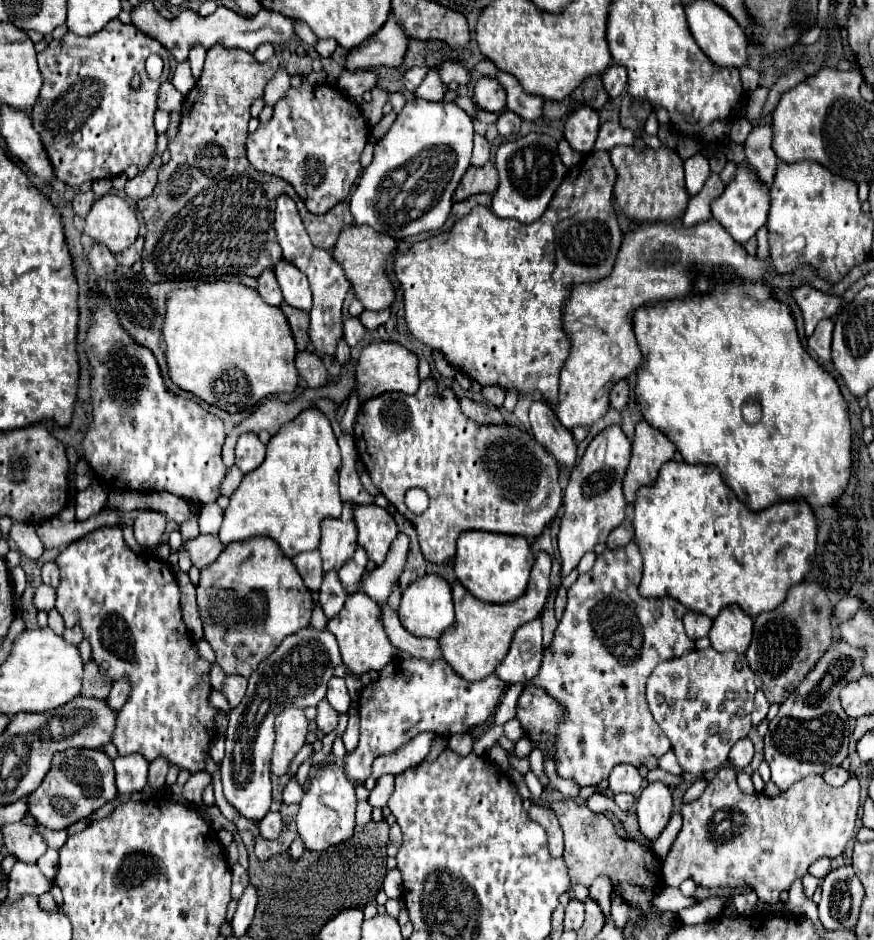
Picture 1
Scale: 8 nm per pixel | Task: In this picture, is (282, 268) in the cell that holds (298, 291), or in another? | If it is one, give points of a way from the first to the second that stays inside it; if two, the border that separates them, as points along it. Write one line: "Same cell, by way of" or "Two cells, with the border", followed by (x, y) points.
Same cell, by way of (291, 289)

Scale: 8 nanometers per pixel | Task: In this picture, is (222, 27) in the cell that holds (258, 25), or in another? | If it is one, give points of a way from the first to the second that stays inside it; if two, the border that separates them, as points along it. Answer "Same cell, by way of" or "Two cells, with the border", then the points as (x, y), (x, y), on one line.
Same cell, by way of (240, 23)

